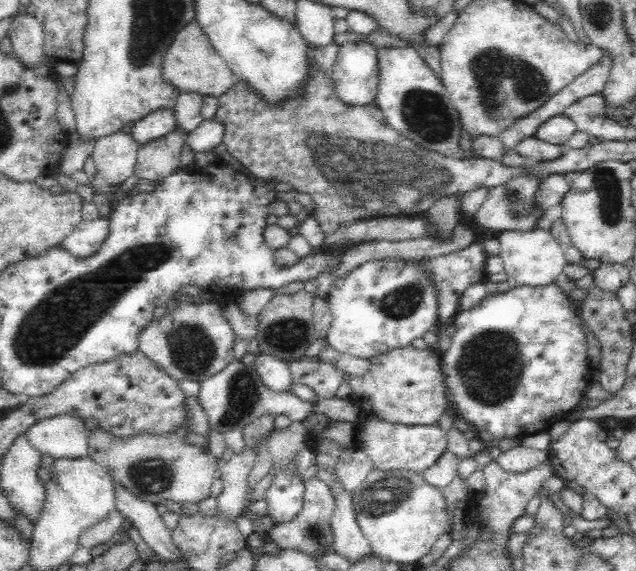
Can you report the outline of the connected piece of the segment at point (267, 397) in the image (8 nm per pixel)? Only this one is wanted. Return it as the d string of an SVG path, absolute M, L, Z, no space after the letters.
M233 360L222 371L199 384L197 397L207 413L209 425L222 433L243 429L248 423L265 415L287 415L292 422L302 422L313 413L313 403L302 401L286 390L271 390L252 365L244 365L240 360Z

